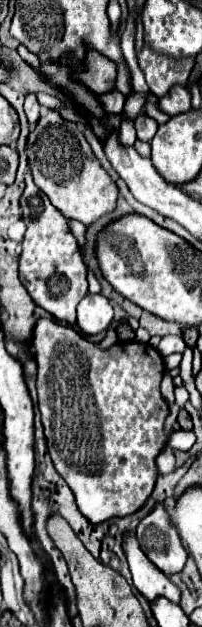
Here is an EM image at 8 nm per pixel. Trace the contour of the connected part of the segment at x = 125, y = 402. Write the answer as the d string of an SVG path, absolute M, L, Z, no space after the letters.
M47 318L35 322L31 348L37 360L37 402L47 448L55 470L69 484L79 512L91 524L137 512L155 488L159 474L155 458L167 446L163 426L169 406L159 390L165 374L163 356L151 344L141 342L117 342L103 350L69 324Z

